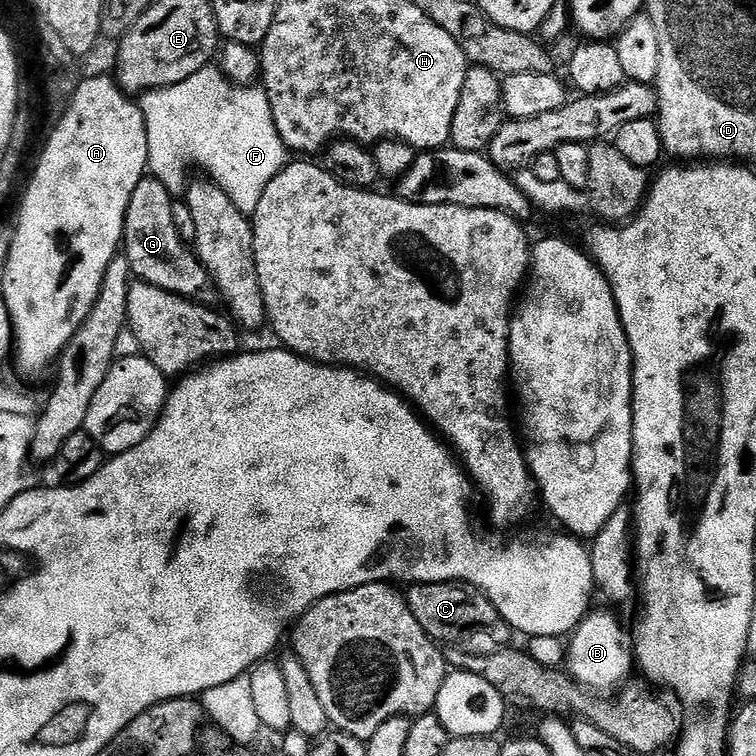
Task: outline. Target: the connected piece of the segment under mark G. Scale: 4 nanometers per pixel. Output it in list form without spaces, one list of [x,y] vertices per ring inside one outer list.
[[[145,178],[138,182],[138,186],[134,186],[134,194],[130,194],[130,202],[126,206],[124,215],[122,255],[131,266],[133,277],[137,281],[150,286],[158,286],[158,290],[166,290],[175,296],[200,298],[200,295],[206,290],[209,291],[210,288],[208,272],[201,266],[195,251],[181,240],[178,230],[174,230],[173,203],[173,193],[168,192],[166,186],[162,186],[162,182],[158,182],[154,178]]]

